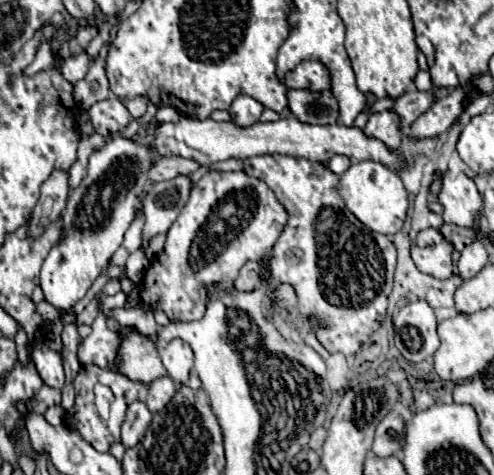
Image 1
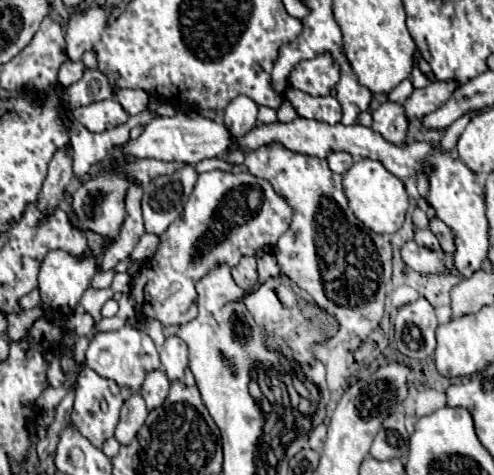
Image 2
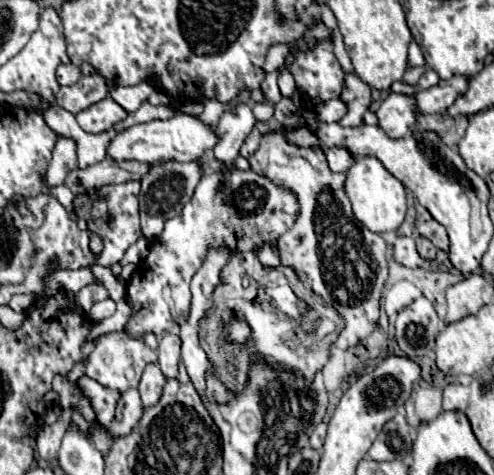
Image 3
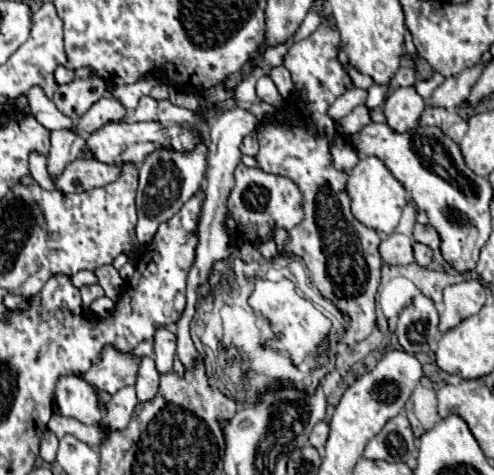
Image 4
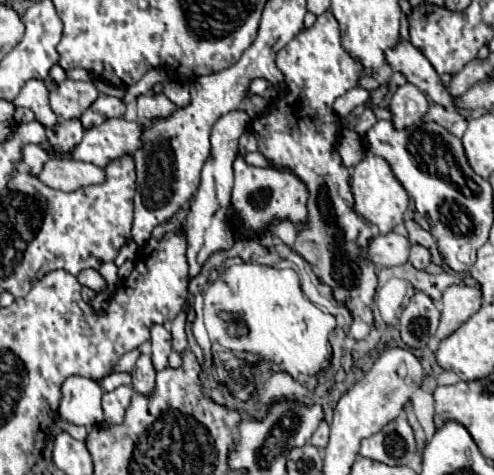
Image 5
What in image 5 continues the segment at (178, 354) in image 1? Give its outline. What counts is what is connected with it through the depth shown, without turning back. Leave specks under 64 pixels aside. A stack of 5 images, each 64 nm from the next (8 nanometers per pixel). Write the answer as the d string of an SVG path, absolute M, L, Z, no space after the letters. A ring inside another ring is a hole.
M160 324L150 326L150 344L152 344L152 364L156 370L168 366L168 354L172 352L170 346L170 332L164 330Z

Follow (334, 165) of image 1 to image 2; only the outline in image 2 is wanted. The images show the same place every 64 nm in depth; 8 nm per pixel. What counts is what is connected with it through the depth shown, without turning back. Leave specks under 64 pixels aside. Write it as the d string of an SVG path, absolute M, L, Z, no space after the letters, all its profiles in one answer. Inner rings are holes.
M332 152L332 154L328 154L328 164L330 164L332 172L344 174L354 164L354 158L346 152Z

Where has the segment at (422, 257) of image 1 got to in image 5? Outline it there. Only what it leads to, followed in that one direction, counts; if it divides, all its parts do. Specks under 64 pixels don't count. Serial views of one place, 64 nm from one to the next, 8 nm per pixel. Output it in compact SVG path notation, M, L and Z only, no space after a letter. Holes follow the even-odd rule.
M390 232L390 234L372 236L366 246L366 256L374 266L390 268L404 264L408 260L408 250L410 250L408 238Z

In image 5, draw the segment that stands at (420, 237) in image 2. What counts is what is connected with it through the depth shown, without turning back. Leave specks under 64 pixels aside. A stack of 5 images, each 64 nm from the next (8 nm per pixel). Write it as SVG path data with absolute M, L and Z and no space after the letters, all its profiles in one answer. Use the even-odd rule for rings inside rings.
M414 244L414 246L410 248L408 260L412 262L412 266L414 266L416 270L424 270L424 268L430 264L430 252L428 252L428 248Z

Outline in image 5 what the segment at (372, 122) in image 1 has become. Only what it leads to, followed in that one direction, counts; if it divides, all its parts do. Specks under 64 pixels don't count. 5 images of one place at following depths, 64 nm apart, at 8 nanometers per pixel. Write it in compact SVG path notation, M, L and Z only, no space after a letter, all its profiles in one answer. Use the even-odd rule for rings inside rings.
M404 84L394 92L390 100L390 110L394 114L394 126L408 128L426 116L428 98L414 84Z

